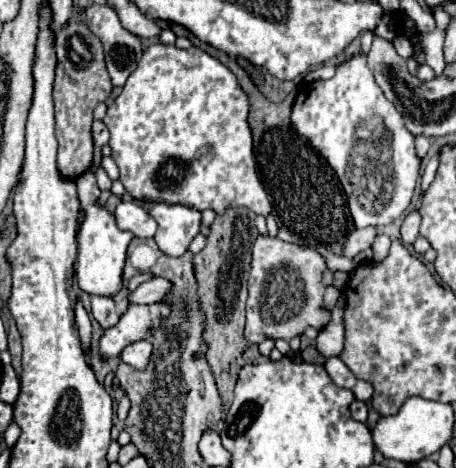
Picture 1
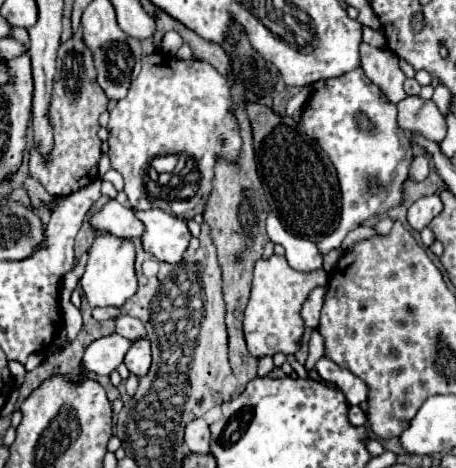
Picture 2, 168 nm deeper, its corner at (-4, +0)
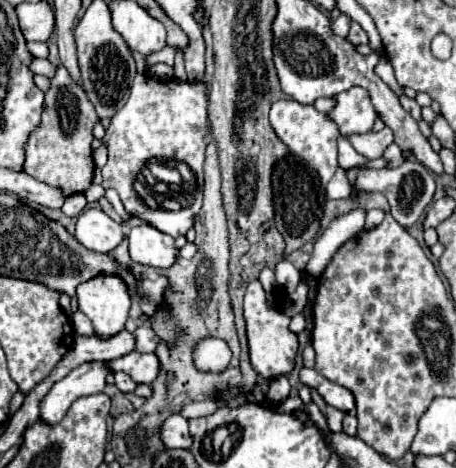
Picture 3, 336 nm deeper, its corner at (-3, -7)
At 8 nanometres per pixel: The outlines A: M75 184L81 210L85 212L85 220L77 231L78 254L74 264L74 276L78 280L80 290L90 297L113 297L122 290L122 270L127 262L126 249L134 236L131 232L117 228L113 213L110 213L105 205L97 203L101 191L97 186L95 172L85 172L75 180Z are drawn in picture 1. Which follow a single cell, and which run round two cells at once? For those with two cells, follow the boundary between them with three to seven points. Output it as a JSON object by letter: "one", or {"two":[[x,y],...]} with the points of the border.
{"A":"one"}

